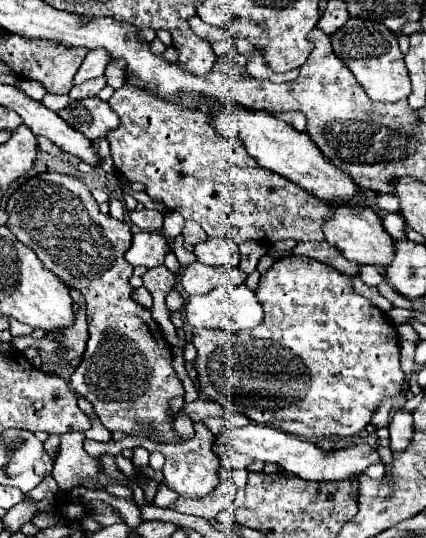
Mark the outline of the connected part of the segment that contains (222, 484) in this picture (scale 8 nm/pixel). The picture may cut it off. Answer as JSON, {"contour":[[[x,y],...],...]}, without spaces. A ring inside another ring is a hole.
{"contour":[[[226,469],[218,471],[218,485],[214,490],[202,499],[190,499],[189,497],[179,496],[171,505],[171,509],[187,515],[198,515],[207,520],[213,520],[214,515],[218,515],[236,497],[236,485],[230,479],[230,473]]]}

